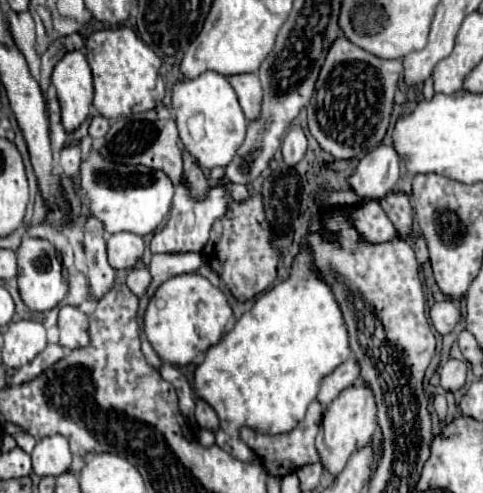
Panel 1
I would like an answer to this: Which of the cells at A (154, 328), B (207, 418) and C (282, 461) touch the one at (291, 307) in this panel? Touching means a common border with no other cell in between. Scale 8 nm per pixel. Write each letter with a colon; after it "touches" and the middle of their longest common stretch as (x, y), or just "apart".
A: touches (216, 343)
B: touches (213, 409)
C: touches (269, 434)

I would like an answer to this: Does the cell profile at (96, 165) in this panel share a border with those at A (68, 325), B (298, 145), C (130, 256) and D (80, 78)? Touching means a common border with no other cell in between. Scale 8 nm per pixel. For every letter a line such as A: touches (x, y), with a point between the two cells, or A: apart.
A: apart
B: apart
C: touches (128, 232)
D: apart

